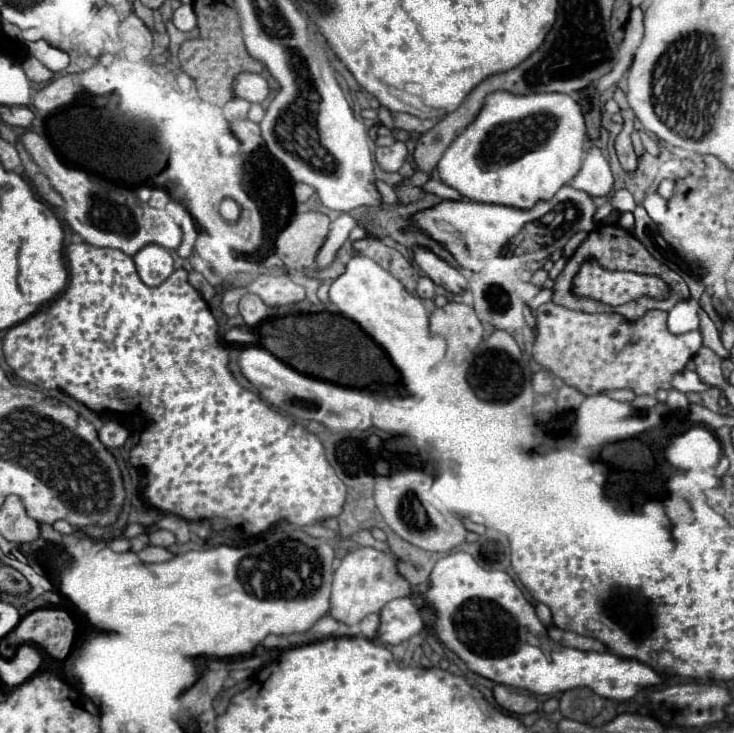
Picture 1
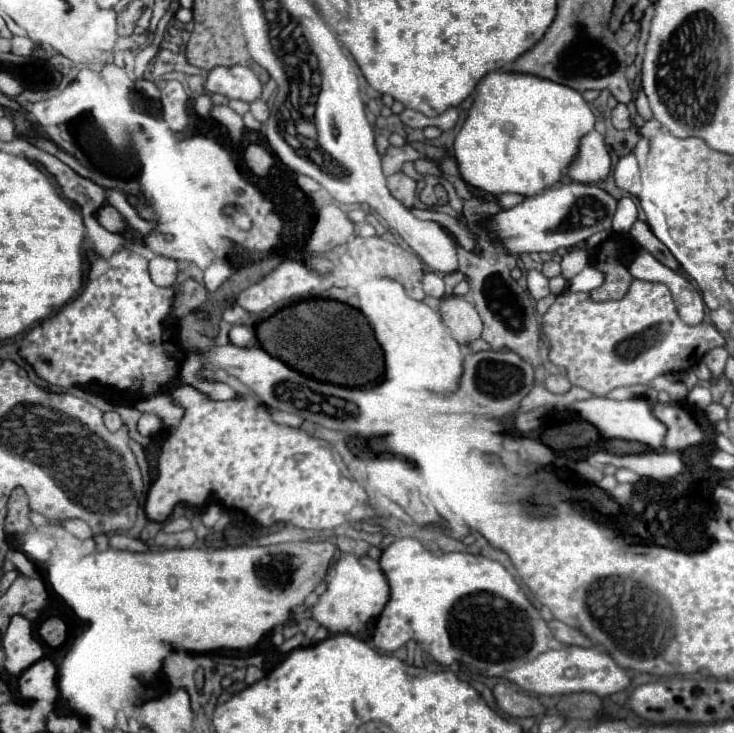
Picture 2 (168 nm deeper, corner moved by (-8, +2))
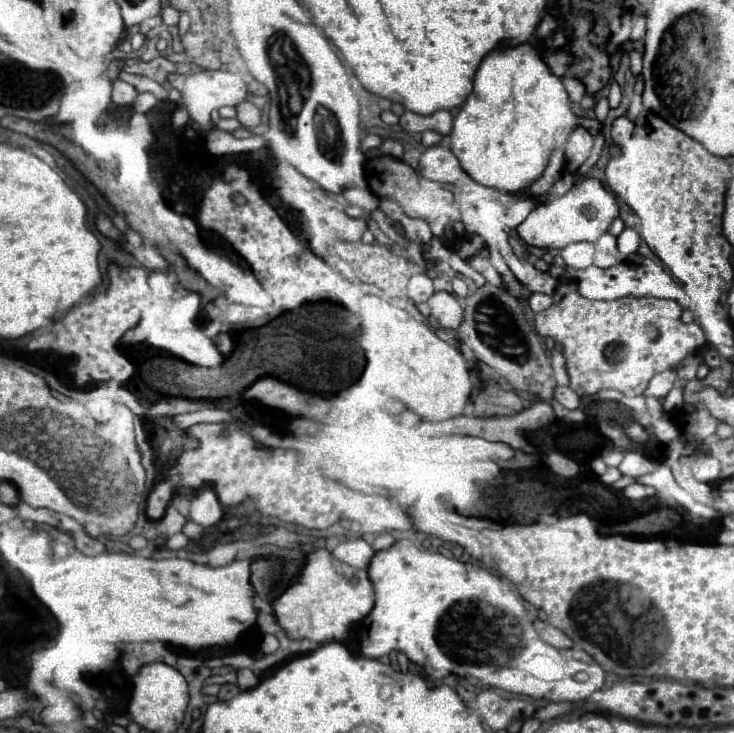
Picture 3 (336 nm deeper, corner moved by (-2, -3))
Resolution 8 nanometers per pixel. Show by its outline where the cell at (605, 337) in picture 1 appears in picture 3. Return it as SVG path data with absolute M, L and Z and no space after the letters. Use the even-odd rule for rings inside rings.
M574 286L562 294L558 300L544 312L536 314L536 332L540 336L550 336L564 346L566 368L570 374L570 388L582 390L598 390L602 388L616 388L626 396L642 394L650 382L650 378L666 368L676 368L688 354L706 346L706 336L702 328L692 322L682 322L682 306L674 300L658 300L658 298L642 298L634 300L634 296L626 296L622 300L588 300L574 290Z

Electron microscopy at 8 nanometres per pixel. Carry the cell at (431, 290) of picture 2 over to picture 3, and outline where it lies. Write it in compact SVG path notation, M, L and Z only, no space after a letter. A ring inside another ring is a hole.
M414 274L408 282L408 296L418 304L418 302L426 302L430 296L434 294L434 286L432 280L426 274Z

